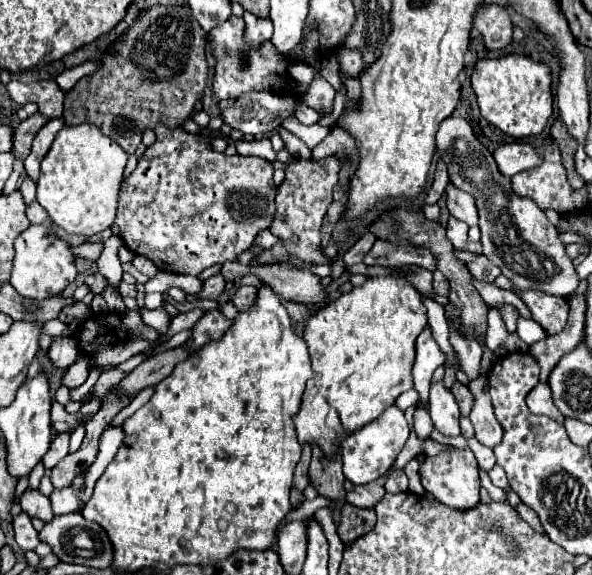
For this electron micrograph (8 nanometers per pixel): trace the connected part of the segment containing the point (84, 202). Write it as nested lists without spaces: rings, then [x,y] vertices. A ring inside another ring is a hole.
[[[82,123],[82,125],[66,125],[60,129],[56,135],[48,155],[42,159],[40,165],[40,177],[36,181],[36,201],[48,211],[48,217],[62,227],[66,233],[80,233],[80,235],[96,235],[102,233],[104,229],[110,229],[116,217],[116,201],[118,201],[118,191],[122,183],[122,173],[126,167],[126,151],[114,143],[110,137],[100,133],[96,125]]]

